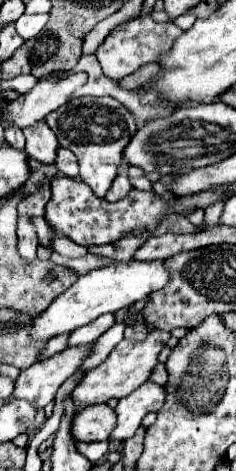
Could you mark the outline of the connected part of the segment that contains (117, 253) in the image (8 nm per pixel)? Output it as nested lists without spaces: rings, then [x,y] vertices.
[[[149,232],[143,234],[143,236],[125,236],[117,242],[111,242],[107,246],[91,246],[87,248],[91,254],[101,254],[105,258],[111,258],[111,260],[117,260],[117,262],[129,262],[133,258],[133,252],[149,238]]]

